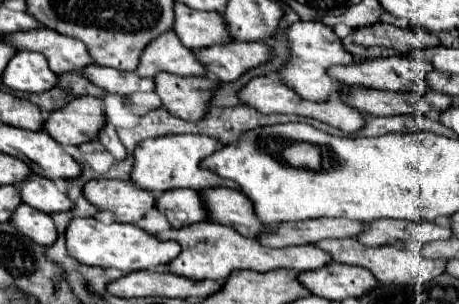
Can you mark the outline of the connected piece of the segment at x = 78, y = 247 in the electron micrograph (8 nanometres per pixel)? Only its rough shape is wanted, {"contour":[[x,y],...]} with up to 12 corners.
{"contour":[[91,217],[67,227],[69,255],[127,273],[181,253],[137,225]]}

